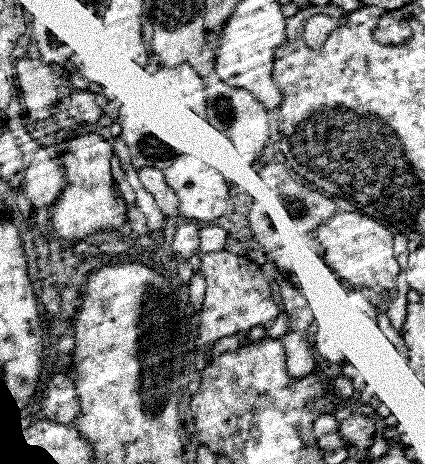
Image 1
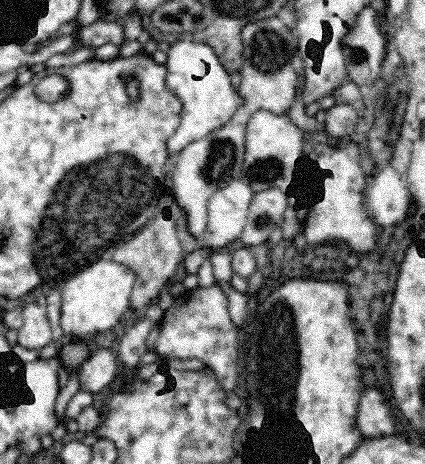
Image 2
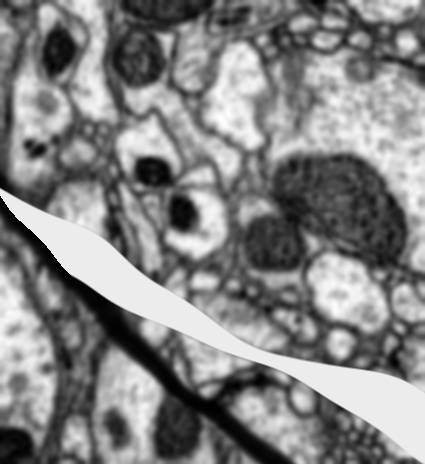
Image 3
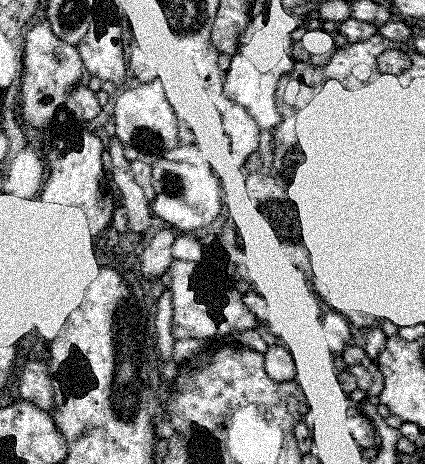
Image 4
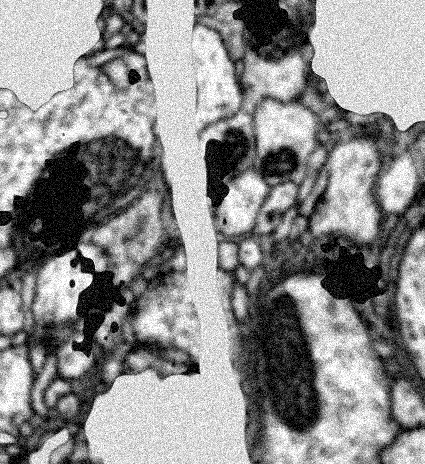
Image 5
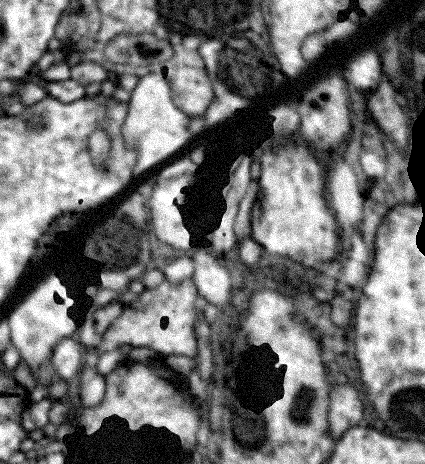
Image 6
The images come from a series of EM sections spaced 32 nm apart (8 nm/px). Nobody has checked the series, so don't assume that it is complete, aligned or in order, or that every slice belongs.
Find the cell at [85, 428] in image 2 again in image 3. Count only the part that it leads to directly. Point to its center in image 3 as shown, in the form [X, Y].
[342, 423]

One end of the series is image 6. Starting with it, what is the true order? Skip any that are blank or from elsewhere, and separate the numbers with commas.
6, 3, 4, 1, 5, 2

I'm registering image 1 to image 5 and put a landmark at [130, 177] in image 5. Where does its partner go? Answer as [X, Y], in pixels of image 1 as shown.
[304, 152]

